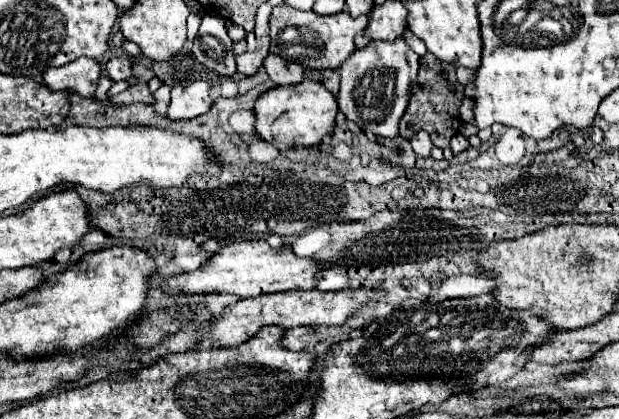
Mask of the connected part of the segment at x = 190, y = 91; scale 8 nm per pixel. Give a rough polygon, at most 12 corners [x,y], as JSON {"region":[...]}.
{"region":[[207,81],[173,87],[167,117],[193,119],[213,105]]}

